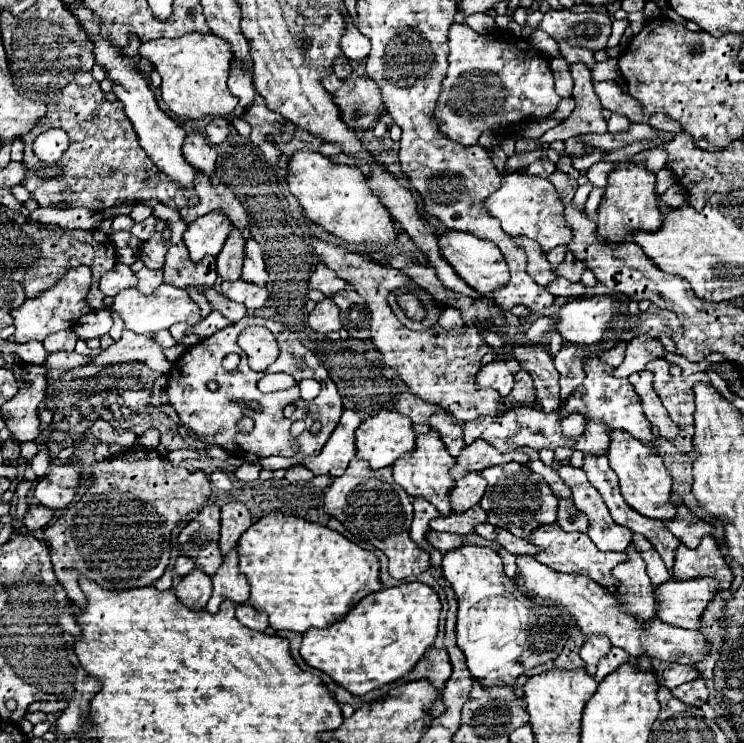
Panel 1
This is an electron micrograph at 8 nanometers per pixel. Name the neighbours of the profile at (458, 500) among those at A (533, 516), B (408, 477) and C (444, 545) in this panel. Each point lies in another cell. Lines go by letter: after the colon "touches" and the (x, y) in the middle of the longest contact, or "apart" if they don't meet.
A: touches (486, 486)
B: touches (448, 496)
C: apart

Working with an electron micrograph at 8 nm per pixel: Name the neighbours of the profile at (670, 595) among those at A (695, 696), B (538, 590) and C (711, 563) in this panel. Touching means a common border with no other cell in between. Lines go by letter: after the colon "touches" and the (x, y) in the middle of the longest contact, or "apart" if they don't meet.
A: apart
B: touches (674, 626)
C: touches (698, 577)

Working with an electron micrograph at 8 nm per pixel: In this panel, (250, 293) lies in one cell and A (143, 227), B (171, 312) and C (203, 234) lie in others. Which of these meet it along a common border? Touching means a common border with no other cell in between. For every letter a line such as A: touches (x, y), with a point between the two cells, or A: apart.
A: apart
B: apart
C: apart

